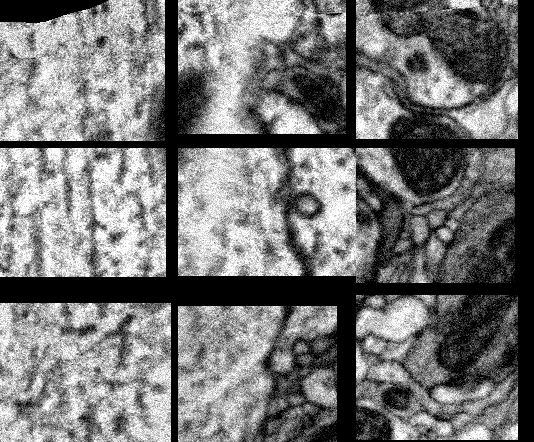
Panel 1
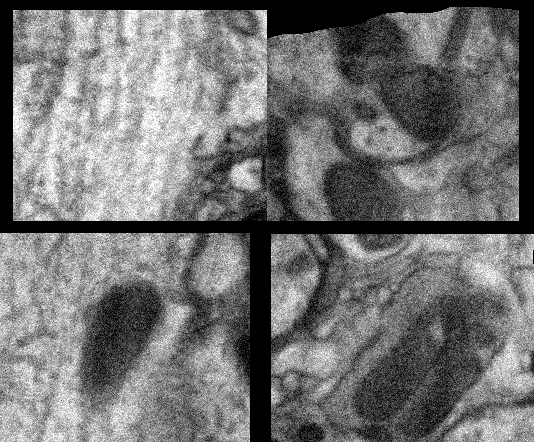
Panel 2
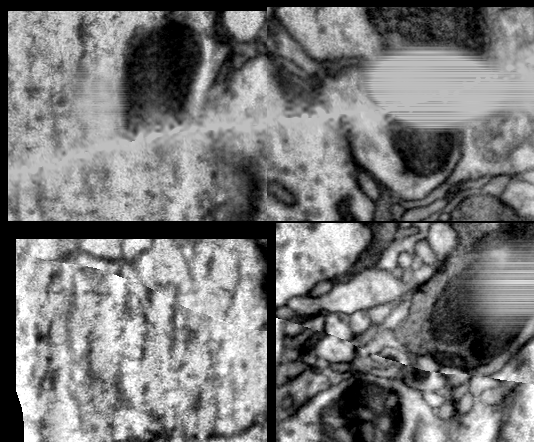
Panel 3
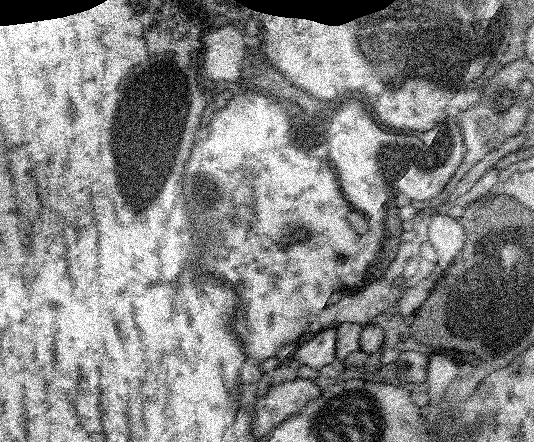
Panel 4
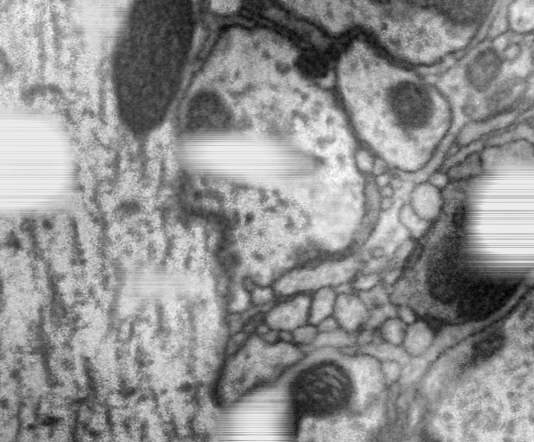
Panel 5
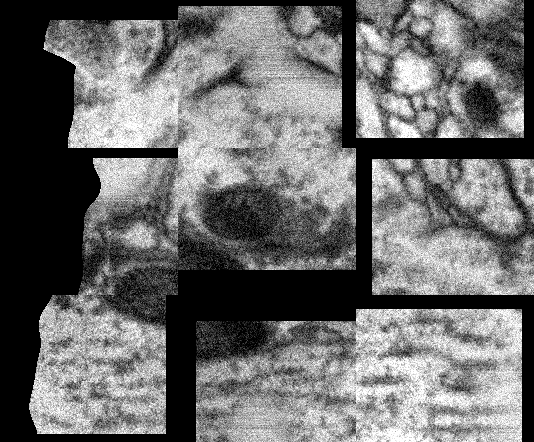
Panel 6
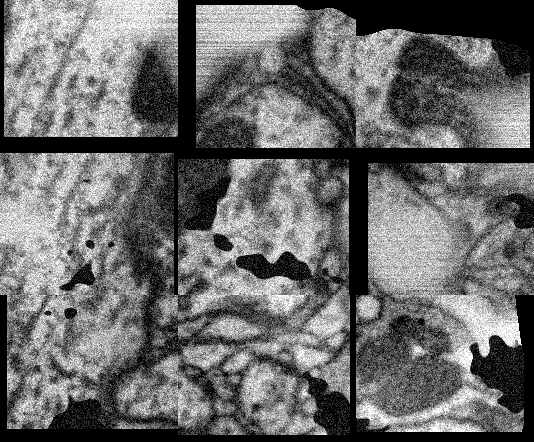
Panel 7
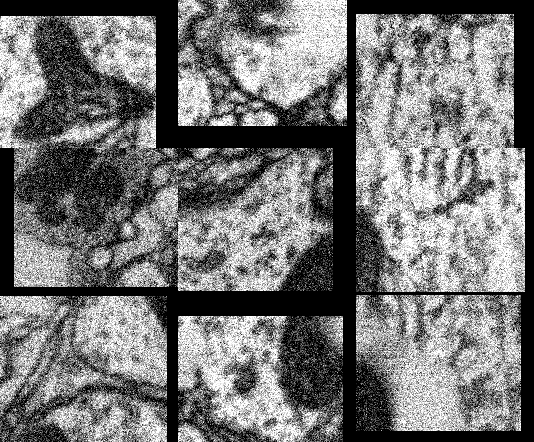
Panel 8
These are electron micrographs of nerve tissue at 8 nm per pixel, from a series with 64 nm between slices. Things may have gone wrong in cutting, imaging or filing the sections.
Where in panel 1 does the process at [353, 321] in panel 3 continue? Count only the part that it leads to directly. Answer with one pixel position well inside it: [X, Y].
[373, 345]

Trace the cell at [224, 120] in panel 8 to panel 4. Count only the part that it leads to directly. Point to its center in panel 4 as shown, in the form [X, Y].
[348, 341]

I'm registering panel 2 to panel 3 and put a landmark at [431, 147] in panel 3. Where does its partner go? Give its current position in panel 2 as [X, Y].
[370, 211]

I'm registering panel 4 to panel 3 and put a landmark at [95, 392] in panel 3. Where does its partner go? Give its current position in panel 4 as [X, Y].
[55, 440]

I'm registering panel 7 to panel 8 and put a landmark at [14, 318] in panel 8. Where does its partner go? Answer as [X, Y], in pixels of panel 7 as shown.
[499, 283]

